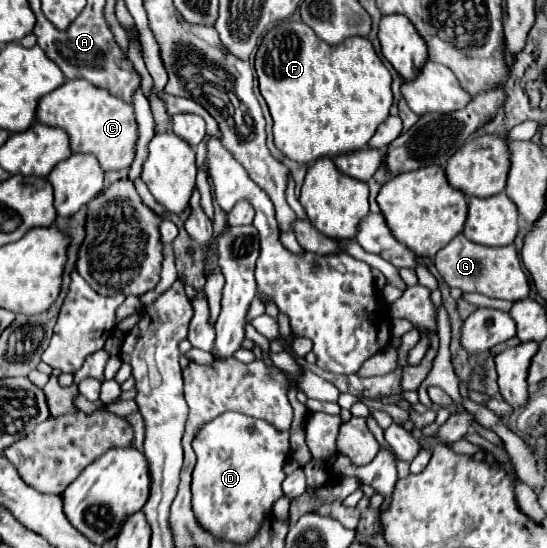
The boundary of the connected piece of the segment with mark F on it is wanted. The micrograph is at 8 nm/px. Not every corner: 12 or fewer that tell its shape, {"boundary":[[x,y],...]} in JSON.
{"boundary":[[283,21],[255,57],[275,147],[309,163],[389,117],[371,41]]}

